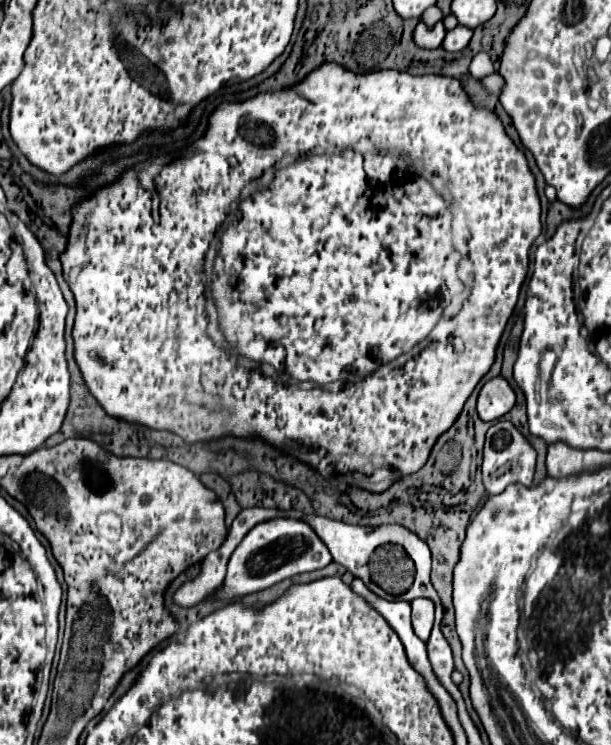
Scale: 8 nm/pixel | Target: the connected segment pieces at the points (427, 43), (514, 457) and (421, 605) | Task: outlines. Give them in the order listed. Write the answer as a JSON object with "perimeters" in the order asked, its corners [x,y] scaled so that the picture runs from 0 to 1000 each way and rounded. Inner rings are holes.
{"perimeters":[[[[692,27],[682,32],[679,43],[676,43],[676,54],[686,64],[699,64],[699,67],[712,67],[722,62],[725,51],[728,51],[732,40],[725,35],[725,30],[715,30],[712,35],[699,35]]],[[[813,564],[797,580],[787,631],[791,631],[791,652],[800,666],[820,663],[833,650],[846,647],[856,652],[869,652],[876,636],[876,604],[836,566]]],[[[679,803],[673,813],[676,813],[676,846],[692,862],[699,862],[709,843],[709,808],[699,803]]]]}

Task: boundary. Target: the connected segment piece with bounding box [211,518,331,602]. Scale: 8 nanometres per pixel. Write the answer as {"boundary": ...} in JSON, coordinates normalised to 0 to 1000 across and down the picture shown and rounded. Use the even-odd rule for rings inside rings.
{"boundary":[[[450,695],[421,703],[404,714],[404,719],[391,728],[385,741],[375,749],[372,773],[365,784],[349,795],[345,805],[375,808],[381,803],[394,803],[414,795],[427,795],[444,789],[447,784],[463,781],[466,776],[512,768],[519,762],[532,762],[542,754],[542,744],[535,733],[516,719],[509,706],[480,695]]]}

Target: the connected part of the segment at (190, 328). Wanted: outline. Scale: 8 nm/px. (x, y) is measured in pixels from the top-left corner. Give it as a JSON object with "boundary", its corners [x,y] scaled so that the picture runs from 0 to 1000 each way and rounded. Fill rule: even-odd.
{"boundary":[[[529,86],[529,91],[519,91],[516,97],[509,97],[509,102],[502,102],[502,107],[496,107],[496,113],[480,115],[480,118],[476,118],[476,123],[424,126],[424,129],[417,129],[417,132],[411,132],[411,134],[401,134],[401,137],[381,137],[381,140],[378,140],[378,137],[365,137],[365,140],[362,140],[362,142],[358,142],[358,145],[349,150],[349,156],[342,158],[342,174],[339,174],[336,185],[329,185],[326,191],[319,191],[319,201],[316,201],[316,207],[295,209],[290,205],[282,205],[272,208],[270,215],[268,211],[247,211],[244,215],[247,217],[272,216],[270,220],[267,220],[267,226],[264,226],[264,234],[254,239],[254,252],[257,252],[260,266],[264,266],[264,277],[260,277],[264,295],[260,295],[260,301],[254,301],[254,298],[250,298],[250,293],[247,293],[247,258],[241,258],[241,255],[234,255],[234,252],[231,252],[227,239],[224,239],[224,236],[218,236],[218,231],[205,231],[205,234],[198,236],[198,242],[195,242],[195,244],[182,247],[182,250],[178,250],[178,252],[172,252],[172,255],[162,255],[162,258],[159,258],[159,260],[155,260],[149,268],[139,268],[139,271],[136,271],[136,274],[129,274],[126,279],[119,279],[119,301],[116,301],[116,309],[113,309],[113,328],[110,328],[110,336],[103,338],[103,344],[98,346],[100,354],[103,356],[103,370],[110,374],[110,379],[116,381],[116,392],[123,395],[123,403],[126,403],[126,424],[123,424],[123,438],[119,438],[119,454],[123,454],[123,483],[126,483],[126,489],[129,489],[133,499],[136,499],[139,515],[149,521],[149,529],[152,529],[152,532],[162,537],[162,542],[165,542],[165,545],[169,545],[175,553],[182,553],[182,556],[188,556],[188,558],[195,558],[195,561],[205,561],[205,564],[221,564],[221,566],[227,566],[227,569],[241,569],[244,574],[257,574],[257,577],[280,577],[280,580],[286,580],[286,583],[300,585],[300,591],[303,591],[303,593],[313,593],[313,596],[316,596],[316,593],[326,593],[326,591],[345,591],[345,588],[358,588],[358,585],[365,585],[365,583],[385,583],[385,585],[414,585],[414,583],[424,583],[427,588],[434,588],[434,591],[437,591],[437,593],[444,593],[447,599],[460,601],[463,607],[476,607],[476,609],[489,612],[496,620],[506,620],[506,623],[509,623],[512,628],[519,628],[519,631],[522,631],[529,639],[535,639],[535,623],[542,623],[542,620],[552,620],[552,626],[555,626],[555,634],[558,634],[558,636],[565,636],[565,634],[571,634],[571,631],[588,631],[588,634],[594,634],[597,639],[607,639],[607,636],[610,636],[614,631],[620,631],[620,628],[640,628],[640,631],[646,631],[646,636],[653,636],[653,639],[663,639],[663,636],[682,634],[682,631],[686,631],[686,628],[689,628],[689,626],[699,620],[699,612],[702,612],[702,607],[705,607],[705,601],[709,601],[709,596],[712,596],[715,585],[718,585],[725,577],[732,577],[732,572],[738,572],[738,569],[745,566],[745,558],[751,558],[751,553],[755,553],[755,548],[758,548],[761,537],[768,534],[768,529],[774,526],[774,521],[781,518],[781,513],[784,513],[784,510],[794,505],[794,499],[804,494],[804,489],[807,489],[807,483],[810,483],[810,470],[813,470],[817,454],[820,454],[820,448],[823,448],[823,443],[827,443],[827,435],[830,435],[833,424],[840,421],[840,413],[843,413],[846,400],[849,400],[853,381],[856,381],[856,376],[859,376],[859,370],[863,370],[863,357],[866,357],[866,333],[869,333],[872,322],[876,322],[876,319],[885,314],[885,274],[882,274],[882,263],[879,263],[879,255],[876,255],[876,239],[872,239],[872,234],[869,234],[869,228],[866,228],[866,223],[863,223],[859,207],[856,207],[856,204],[853,204],[853,201],[849,201],[849,199],[846,199],[846,196],[836,191],[836,185],[827,180],[823,166],[817,166],[817,158],[813,158],[813,156],[800,156],[800,150],[797,150],[797,148],[777,145],[777,142],[768,137],[768,129],[758,123],[755,113],[751,113],[748,107],[738,107],[738,105],[728,105],[728,102],[673,102],[673,99],[660,99],[660,97],[646,97],[646,94],[627,94],[627,97],[607,97],[607,99],[601,99],[601,102],[581,102],[578,97],[568,97],[565,91],[555,91],[555,86]],[[591,188],[604,188],[604,191],[614,196],[614,201],[617,201],[617,204],[588,207],[584,201],[578,201],[578,199],[581,199],[581,193],[584,193],[584,191],[591,191]],[[470,207],[476,207],[480,212],[493,212],[493,215],[480,217],[476,223],[470,223],[470,226],[463,226],[463,228],[453,228],[453,231],[450,231],[450,239],[447,239],[444,244],[430,244],[430,247],[424,247],[417,260],[408,258],[408,248],[403,248],[404,251],[401,251],[398,255],[398,264],[406,262],[411,263],[408,263],[408,266],[401,266],[401,268],[394,271],[394,277],[391,277],[391,285],[394,285],[394,287],[391,287],[391,293],[381,293],[381,295],[378,295],[378,298],[368,303],[365,314],[358,317],[358,336],[355,336],[357,330],[345,330],[345,322],[349,322],[352,311],[362,306],[362,301],[368,298],[368,293],[372,293],[372,287],[375,287],[375,277],[378,277],[385,268],[391,268],[391,263],[394,263],[394,252],[398,252],[401,247],[408,247],[408,244],[411,244],[411,239],[427,239],[434,228],[450,224],[455,215],[463,212],[463,209],[470,209]],[[660,207],[663,207],[663,209],[669,209],[676,217],[689,217],[699,234],[709,234],[709,236],[718,236],[722,242],[732,242],[732,244],[738,247],[738,263],[741,263],[741,268],[748,268],[748,271],[755,274],[758,285],[761,285],[761,301],[764,301],[764,309],[768,309],[768,314],[771,314],[771,317],[768,317],[768,338],[764,338],[764,344],[768,344],[768,349],[771,349],[771,352],[774,352],[774,357],[777,357],[777,370],[774,358],[764,360],[761,356],[758,357],[756,361],[761,362],[763,369],[759,369],[761,372],[756,372],[756,377],[759,381],[763,381],[763,388],[748,399],[741,399],[736,404],[735,412],[727,416],[727,423],[741,423],[736,430],[745,430],[745,451],[758,456],[758,464],[761,464],[761,467],[758,467],[758,475],[745,475],[738,464],[722,462],[722,459],[732,458],[740,448],[740,443],[725,440],[725,436],[722,439],[720,434],[715,435],[715,430],[722,427],[722,413],[718,413],[718,405],[725,403],[725,392],[732,389],[732,376],[735,376],[735,370],[738,370],[738,368],[745,368],[745,360],[748,360],[748,341],[745,341],[745,338],[741,338],[741,333],[738,333],[738,314],[735,314],[735,298],[738,298],[738,287],[732,285],[732,274],[728,274],[728,268],[725,268],[725,266],[722,266],[722,263],[718,263],[718,260],[709,255],[709,250],[705,250],[705,247],[702,247],[696,239],[689,239],[689,234],[686,234],[682,228],[673,228],[673,226],[663,220]],[[347,361],[349,379],[345,379],[345,389],[349,389],[349,400],[352,400],[352,408],[355,408],[355,416],[358,416],[358,435],[362,435],[362,443],[365,443],[368,454],[372,454],[375,459],[388,462],[391,475],[398,475],[398,478],[404,478],[404,481],[411,481],[411,483],[421,483],[421,486],[444,486],[444,489],[447,489],[453,497],[470,497],[470,499],[476,499],[476,502],[480,502],[486,510],[493,510],[493,513],[496,513],[496,510],[512,510],[512,513],[519,513],[519,515],[535,515],[535,513],[545,513],[545,510],[558,510],[558,513],[565,513],[571,505],[581,505],[581,502],[607,502],[607,499],[614,497],[617,486],[637,486],[637,483],[650,481],[650,478],[653,478],[653,475],[660,475],[660,472],[668,474],[653,478],[650,482],[633,489],[622,487],[615,497],[617,505],[601,505],[594,513],[584,513],[584,515],[568,515],[568,518],[561,518],[558,522],[555,513],[538,515],[542,523],[535,523],[535,521],[509,521],[509,523],[496,523],[496,521],[489,521],[489,518],[463,518],[457,507],[440,507],[440,505],[445,506],[450,503],[450,495],[439,487],[424,489],[429,502],[424,502],[424,499],[421,499],[421,502],[414,502],[411,495],[417,494],[417,486],[391,479],[388,489],[388,478],[385,478],[381,472],[368,470],[368,467],[378,468],[378,463],[368,456],[365,450],[354,450],[357,440],[357,436],[354,436],[354,411],[344,397],[336,397],[336,389],[339,389],[339,368],[347,366]],[[499,599],[529,601],[529,612],[522,612],[519,607],[502,607],[502,604],[493,604],[493,601],[499,601]]]}

